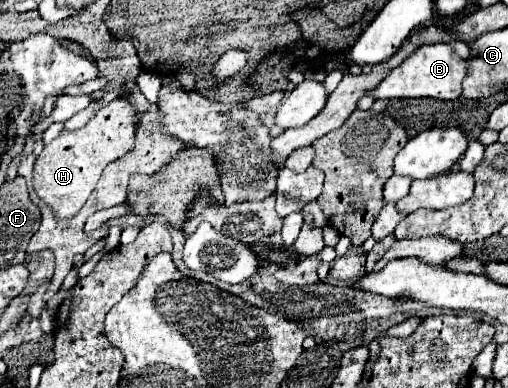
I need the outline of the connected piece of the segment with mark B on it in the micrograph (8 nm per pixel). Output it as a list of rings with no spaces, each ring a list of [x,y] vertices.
[[[430,44],[420,46],[414,54],[410,54],[398,68],[394,68],[376,88],[368,90],[366,96],[376,100],[392,100],[392,98],[438,98],[438,100],[454,100],[462,94],[462,80],[466,78],[466,64],[460,56],[452,52],[446,44]]]

